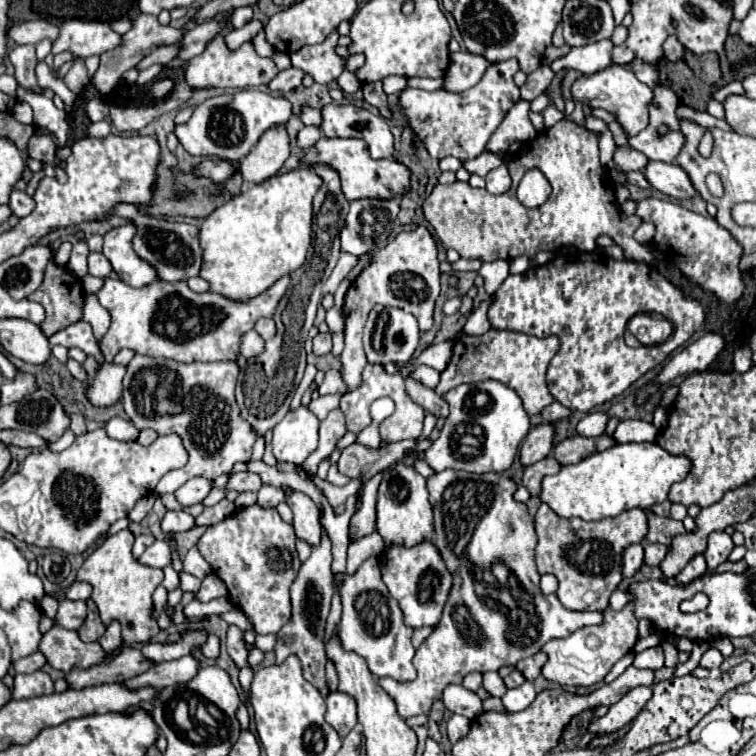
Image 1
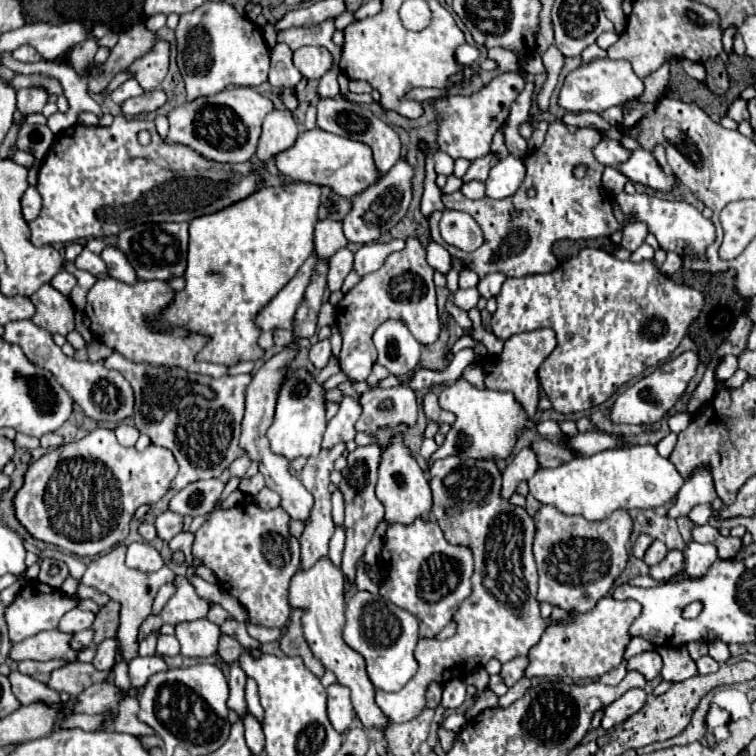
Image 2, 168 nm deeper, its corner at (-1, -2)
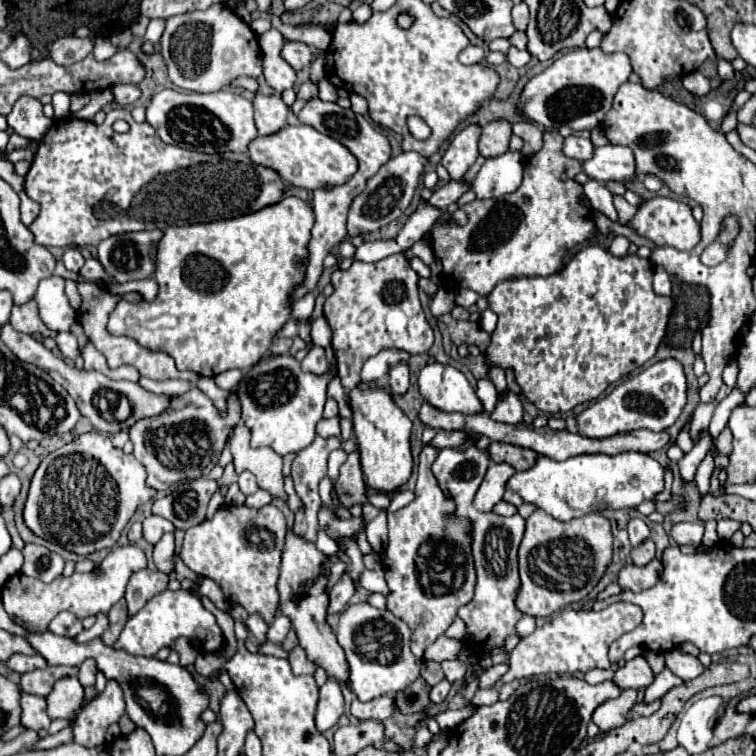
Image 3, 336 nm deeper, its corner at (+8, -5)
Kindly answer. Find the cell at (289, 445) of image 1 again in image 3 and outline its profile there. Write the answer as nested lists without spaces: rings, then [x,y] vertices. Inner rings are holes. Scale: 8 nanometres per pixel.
[[[327,348],[327,360],[331,362],[331,370],[321,376],[305,374],[299,362],[289,354],[261,360],[243,372],[243,378],[237,384],[237,394],[241,400],[241,420],[251,428],[251,446],[269,446],[285,456],[289,452],[299,452],[313,442],[315,426],[323,418],[327,382],[335,378],[335,354],[331,348]]]

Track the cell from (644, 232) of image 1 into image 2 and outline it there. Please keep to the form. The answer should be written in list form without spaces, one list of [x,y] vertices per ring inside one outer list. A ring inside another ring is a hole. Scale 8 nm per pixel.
[[[636,221],[636,223],[626,223],[622,229],[622,247],[628,251],[636,251],[642,243],[644,237],[648,235],[648,227],[644,227],[644,223]]]

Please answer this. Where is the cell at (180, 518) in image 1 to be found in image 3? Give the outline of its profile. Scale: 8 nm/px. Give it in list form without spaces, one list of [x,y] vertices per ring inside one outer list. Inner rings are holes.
[[[147,516],[143,520],[143,538],[149,542],[149,544],[157,544],[159,538],[165,534],[165,532],[173,532],[175,526],[171,526],[169,520],[161,518],[161,516]]]

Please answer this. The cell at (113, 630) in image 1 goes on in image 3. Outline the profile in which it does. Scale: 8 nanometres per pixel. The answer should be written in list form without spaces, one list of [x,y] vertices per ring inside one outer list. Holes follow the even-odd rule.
[[[87,658],[81,666],[79,666],[79,682],[83,686],[91,686],[95,684],[95,674],[97,674],[97,666],[95,666],[95,660],[93,658]]]

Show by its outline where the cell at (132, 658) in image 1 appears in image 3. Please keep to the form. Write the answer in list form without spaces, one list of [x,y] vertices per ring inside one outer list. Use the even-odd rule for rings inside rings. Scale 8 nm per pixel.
[[[47,666],[43,670],[33,670],[21,676],[21,690],[27,694],[37,694],[37,696],[47,696],[51,694],[51,686],[59,678],[67,676],[77,676],[79,668],[71,666]]]

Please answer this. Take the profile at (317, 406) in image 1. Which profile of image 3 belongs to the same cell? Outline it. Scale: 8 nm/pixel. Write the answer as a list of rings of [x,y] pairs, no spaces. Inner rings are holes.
[[[403,254],[373,264],[355,260],[349,270],[333,272],[331,284],[335,292],[325,300],[325,318],[333,330],[337,376],[345,390],[357,386],[365,360],[385,348],[395,346],[409,354],[425,354],[433,346],[433,330],[419,302],[417,280],[417,272]]]

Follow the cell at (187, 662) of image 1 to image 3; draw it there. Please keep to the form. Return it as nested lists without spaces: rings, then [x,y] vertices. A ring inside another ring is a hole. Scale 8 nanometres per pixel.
[[[67,676],[55,682],[51,694],[47,696],[47,714],[55,718],[71,718],[83,704],[85,690],[75,676]]]

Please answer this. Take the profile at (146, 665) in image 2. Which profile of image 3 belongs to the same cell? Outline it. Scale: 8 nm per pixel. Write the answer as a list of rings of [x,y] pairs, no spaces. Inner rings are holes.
[[[107,682],[107,688],[95,696],[73,722],[73,740],[81,746],[99,746],[105,742],[105,732],[125,714],[125,700],[119,682]]]

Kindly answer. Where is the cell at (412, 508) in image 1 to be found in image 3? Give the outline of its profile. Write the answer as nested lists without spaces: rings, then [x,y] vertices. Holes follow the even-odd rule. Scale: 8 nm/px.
[[[381,386],[367,392],[353,388],[349,392],[349,404],[353,408],[353,430],[359,444],[361,466],[367,486],[383,494],[397,492],[403,484],[407,484],[413,468],[409,450],[411,420],[393,404],[389,392]]]

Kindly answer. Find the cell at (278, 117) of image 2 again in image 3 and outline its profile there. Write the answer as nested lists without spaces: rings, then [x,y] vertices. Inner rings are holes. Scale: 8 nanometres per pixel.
[[[257,92],[253,106],[255,106],[255,126],[259,130],[259,136],[275,134],[275,130],[281,130],[287,124],[289,108],[281,100],[281,96],[265,96]]]

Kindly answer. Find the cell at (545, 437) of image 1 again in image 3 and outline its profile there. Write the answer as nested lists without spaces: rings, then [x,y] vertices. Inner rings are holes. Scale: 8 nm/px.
[[[491,462],[483,478],[483,484],[475,494],[475,508],[479,508],[481,512],[489,512],[503,498],[503,492],[507,488],[507,480],[511,478],[511,474],[515,474],[513,466],[507,466],[505,462],[501,464]]]

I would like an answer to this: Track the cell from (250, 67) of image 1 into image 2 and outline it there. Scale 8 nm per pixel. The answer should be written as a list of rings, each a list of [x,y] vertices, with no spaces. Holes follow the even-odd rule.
[[[208,1],[198,9],[180,15],[174,33],[178,51],[176,63],[186,83],[188,101],[202,95],[220,93],[228,85],[258,87],[268,81],[270,49],[264,41],[262,29],[240,15],[226,1]]]

